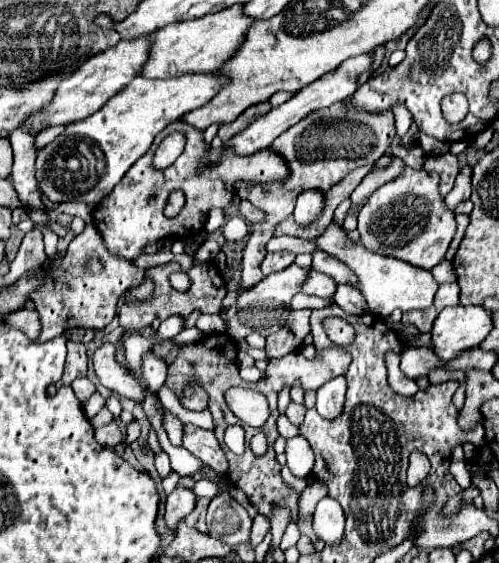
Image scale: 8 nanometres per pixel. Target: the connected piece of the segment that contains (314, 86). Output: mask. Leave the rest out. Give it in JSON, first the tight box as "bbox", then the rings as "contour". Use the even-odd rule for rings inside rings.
{"bbox":[227,51,373,155],"contour":[[[371,51],[365,53],[365,55],[355,55],[353,59],[345,59],[345,63],[341,63],[335,71],[323,75],[321,79],[317,79],[315,83],[311,83],[309,87],[305,87],[299,93],[295,93],[281,107],[271,109],[267,115],[263,115],[257,121],[253,121],[247,129],[243,129],[239,135],[235,135],[233,139],[229,139],[227,145],[233,147],[233,151],[237,155],[251,155],[255,151],[261,151],[261,149],[269,147],[275,141],[277,135],[281,135],[283,131],[287,131],[289,127],[293,127],[295,123],[299,123],[303,117],[311,115],[317,109],[331,107],[333,103],[339,103],[339,101],[347,99],[349,95],[353,95],[355,89],[357,89],[357,75],[361,75],[361,71],[369,71],[369,67],[373,67],[373,55],[371,55]]]}

